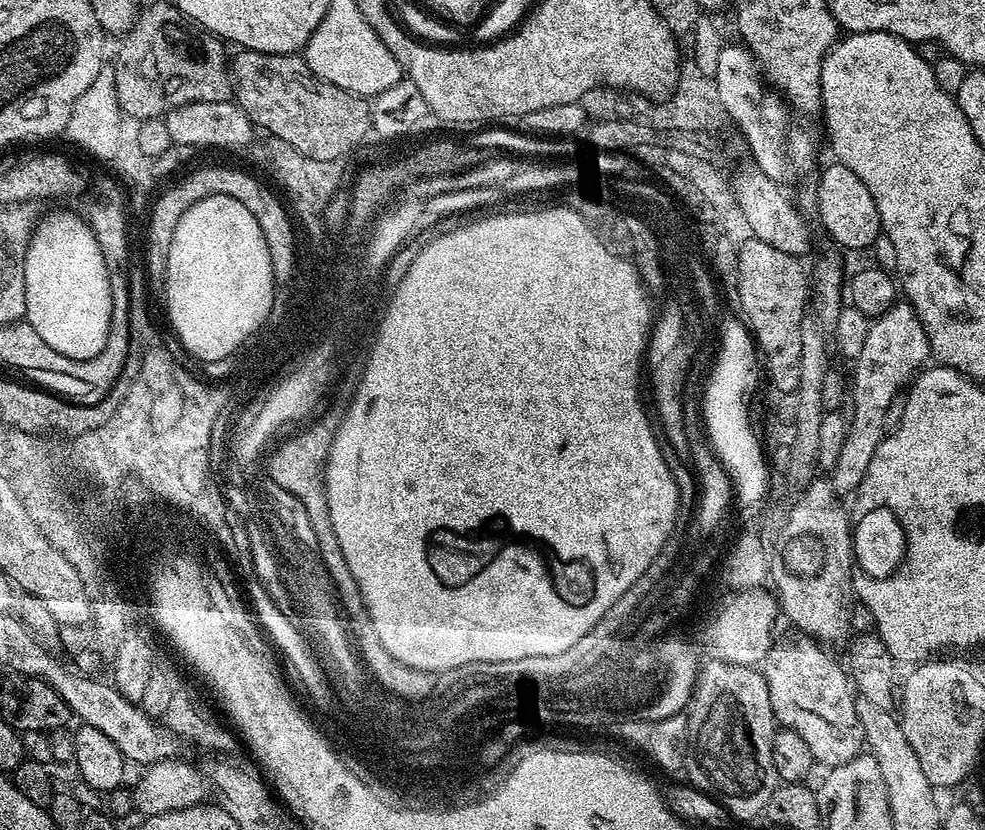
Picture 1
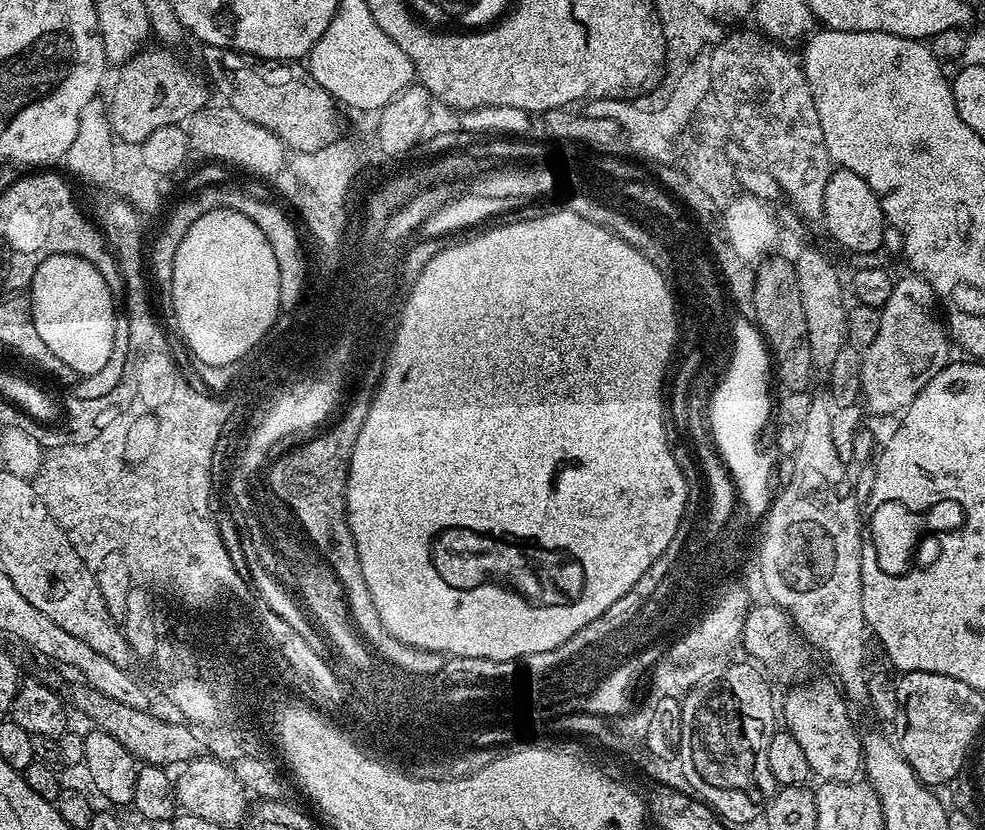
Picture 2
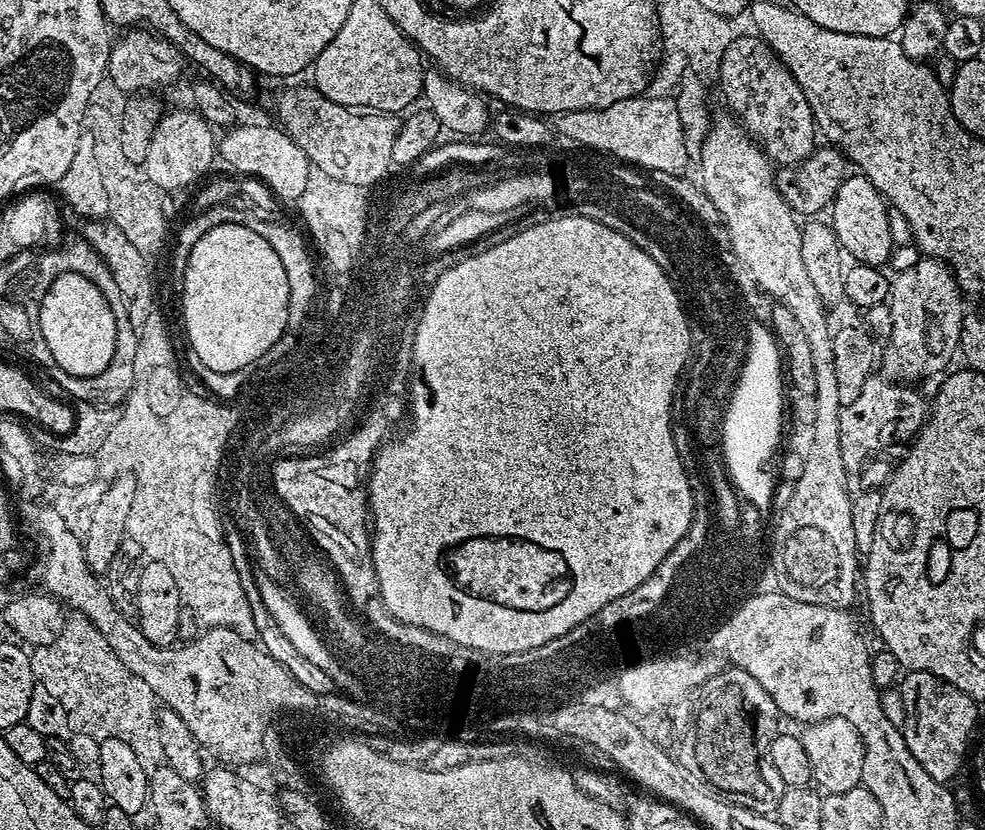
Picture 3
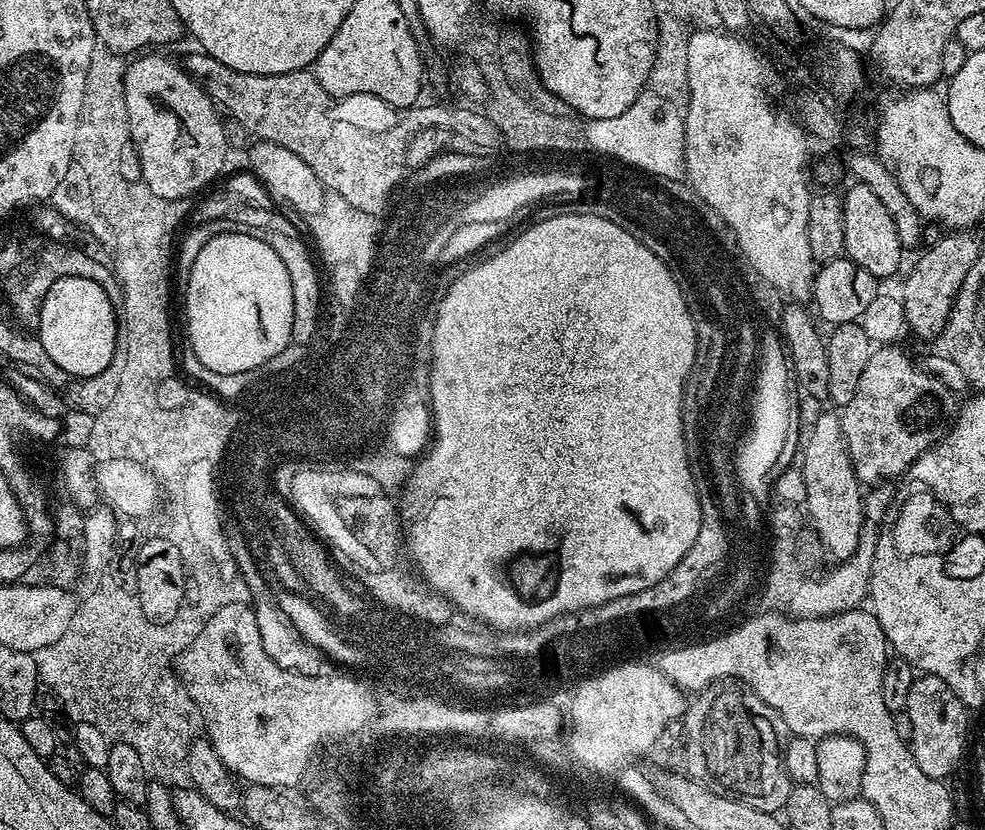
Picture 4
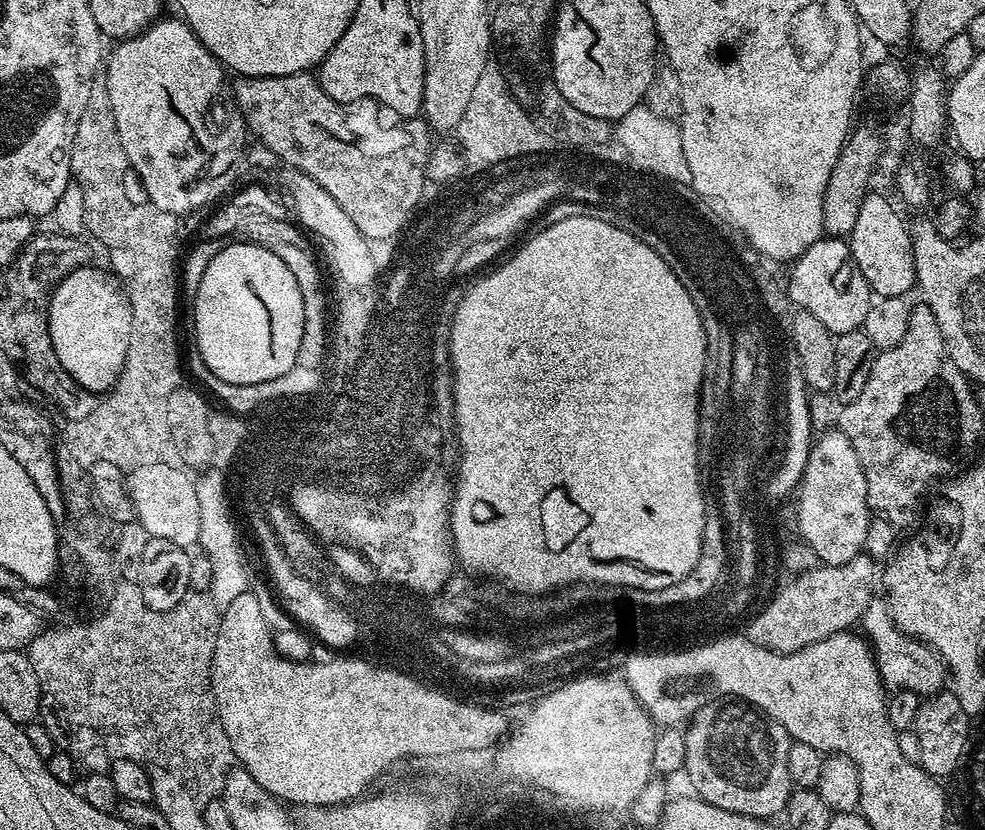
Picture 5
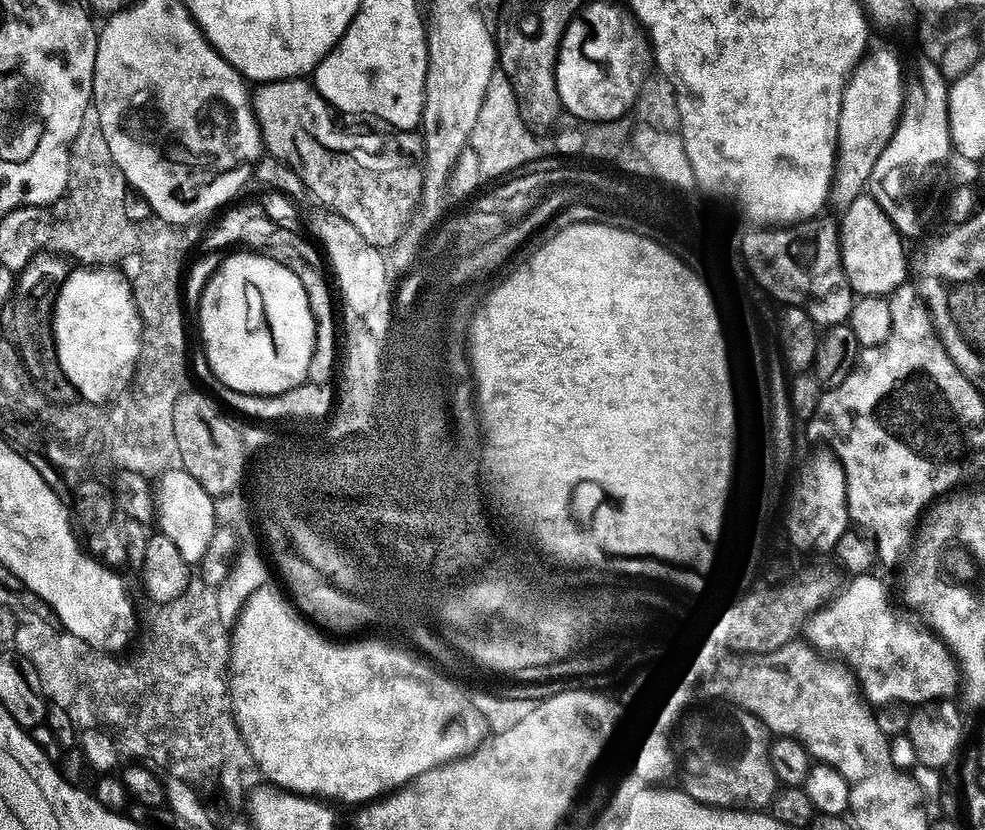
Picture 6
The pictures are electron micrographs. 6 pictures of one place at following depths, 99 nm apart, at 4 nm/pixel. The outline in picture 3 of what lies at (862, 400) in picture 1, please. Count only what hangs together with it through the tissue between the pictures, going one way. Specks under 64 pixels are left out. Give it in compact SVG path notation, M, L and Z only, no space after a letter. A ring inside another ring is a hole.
M919 259L909 268L902 269L896 277L893 275L888 289L886 303L890 310L890 334L882 348L882 372L893 382L916 382L912 380L939 377L960 347L960 331L966 309L965 297L956 277L940 260Z

